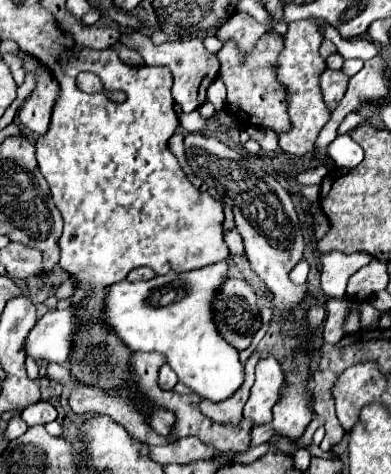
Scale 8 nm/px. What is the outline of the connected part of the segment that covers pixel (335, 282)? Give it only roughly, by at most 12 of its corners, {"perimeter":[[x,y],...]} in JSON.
{"perimeter":[[330,251],[322,261],[322,291],[344,297],[352,273],[366,266],[368,253]]}

